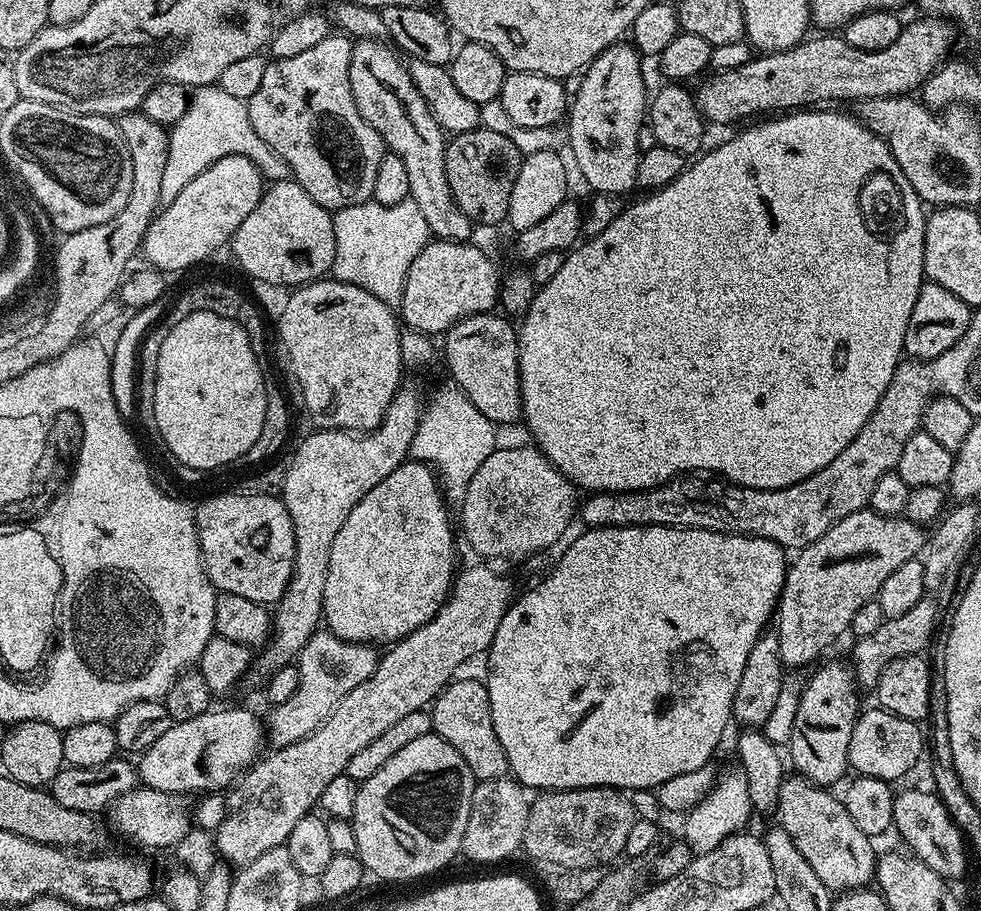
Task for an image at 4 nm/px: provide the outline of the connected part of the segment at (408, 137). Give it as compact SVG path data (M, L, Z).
M357 39L350 54L350 90L362 118L383 138L385 149L402 158L406 165L410 198L422 210L429 233L441 240L471 241L473 221L454 202L446 182L446 133L432 116L422 94L418 94L405 61L383 39Z

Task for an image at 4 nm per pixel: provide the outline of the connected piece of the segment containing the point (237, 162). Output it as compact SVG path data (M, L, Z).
M227 156L214 162L214 166L202 170L194 182L189 182L174 202L157 211L144 235L142 256L148 259L145 261L151 267L165 274L202 263L207 256L214 255L223 244L225 247L231 241L250 210L258 206L265 187L264 177L250 158Z

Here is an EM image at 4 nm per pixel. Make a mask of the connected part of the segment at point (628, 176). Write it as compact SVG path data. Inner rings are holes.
M618 42L588 65L578 92L573 95L566 138L576 166L593 193L622 196L635 189L641 154L638 130L644 126L648 105L640 63L641 57L633 45Z

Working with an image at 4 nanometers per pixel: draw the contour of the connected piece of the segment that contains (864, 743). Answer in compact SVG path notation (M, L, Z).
M872 706L869 712L861 711L856 717L856 725L850 734L848 763L853 773L897 782L916 764L920 751L925 751L926 736L920 733L921 725L914 720L898 718L884 708Z

